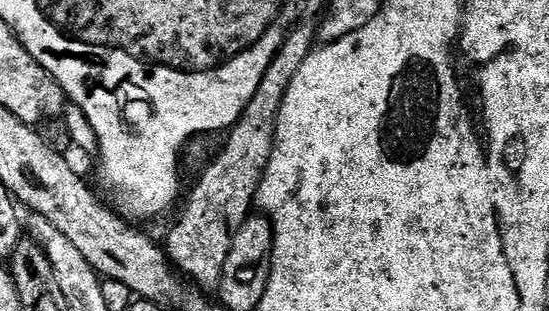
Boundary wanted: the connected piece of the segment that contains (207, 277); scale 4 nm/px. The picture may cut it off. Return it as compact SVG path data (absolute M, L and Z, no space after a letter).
M300 17L288 30L287 39L273 56L261 84L257 84L253 100L249 100L243 115L230 127L225 150L198 175L199 183L192 188L175 227L167 234L165 253L172 267L204 291L214 291L218 287L233 236L252 213L255 190L275 147L275 125L285 92L316 44L316 19Z

